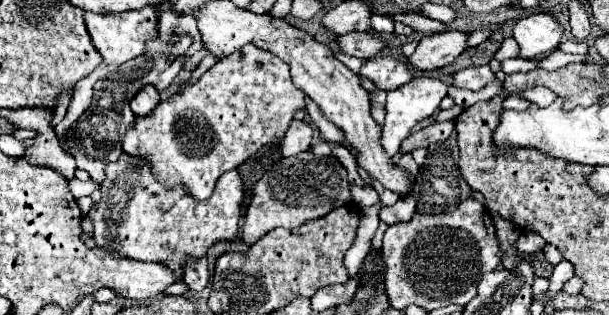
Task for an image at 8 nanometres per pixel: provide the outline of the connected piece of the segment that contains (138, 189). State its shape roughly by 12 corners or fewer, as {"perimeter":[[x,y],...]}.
{"perimeter":[[145,159],[107,163],[87,213],[99,247],[163,261],[239,233],[237,169],[213,195],[165,187]]}

